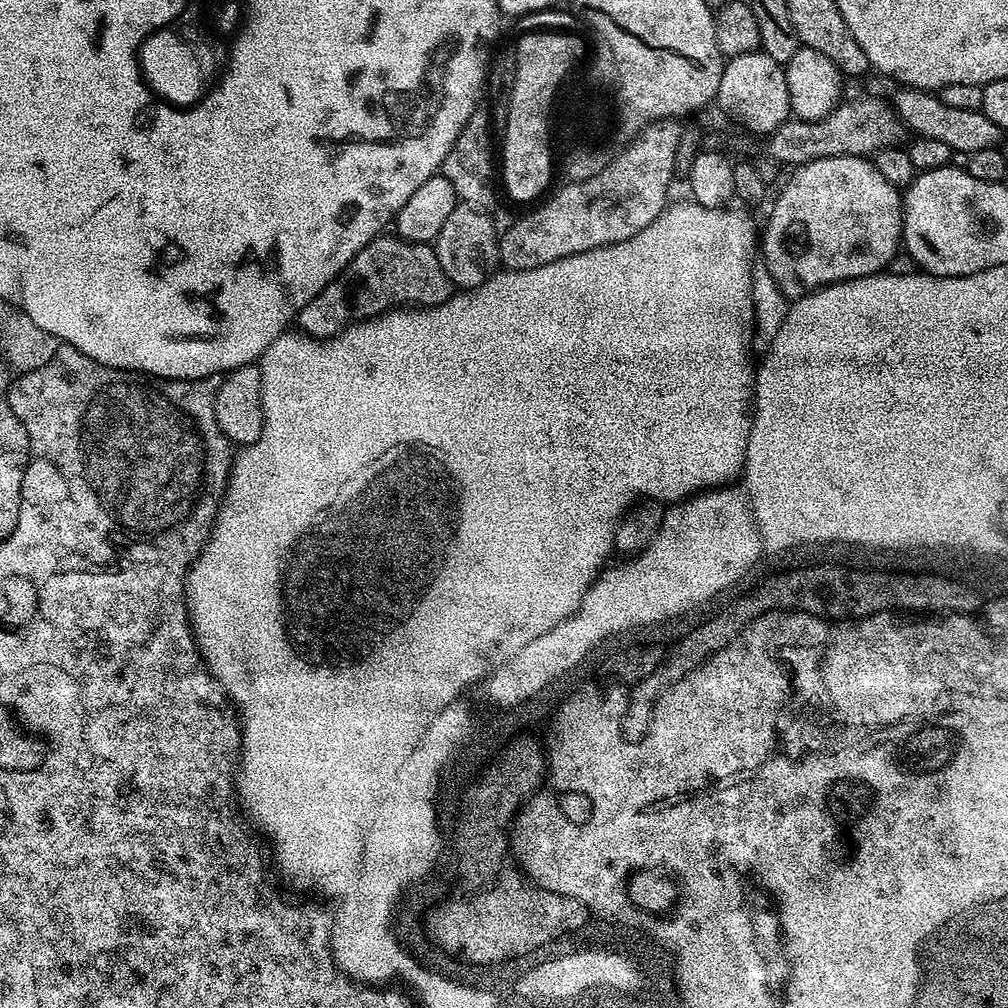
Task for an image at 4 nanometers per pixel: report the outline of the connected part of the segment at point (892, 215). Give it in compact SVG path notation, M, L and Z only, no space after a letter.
M827 156L811 160L809 164L801 164L795 169L796 172L784 184L784 189L776 196L772 204L772 213L768 216L768 225L762 228L762 263L768 268L774 282L780 287L781 293L787 298L796 298L801 295L802 289L815 290L827 288L830 284L841 284L844 280L863 280L866 276L874 276L883 273L888 264L894 258L896 252L901 251L902 237L904 235L904 209L902 207L901 189L890 186L886 178L876 168L871 159L862 156Z

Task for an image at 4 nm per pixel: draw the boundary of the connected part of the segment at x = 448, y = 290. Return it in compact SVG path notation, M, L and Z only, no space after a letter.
M381 234L371 240L335 280L306 302L300 311L298 324L312 336L335 336L357 320L380 316L397 306L441 304L452 295L454 286L450 278L446 278L446 270L442 270L442 262L438 262L438 254L432 244L415 244L395 234Z

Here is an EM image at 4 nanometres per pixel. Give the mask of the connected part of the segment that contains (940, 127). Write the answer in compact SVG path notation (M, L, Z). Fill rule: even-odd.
M904 88L897 94L896 100L894 99L894 107L911 131L912 128L916 131L917 137L925 136L934 138L934 142L946 142L946 146L950 146L953 153L967 154L978 150L990 150L1001 143L1001 128L994 126L994 122L990 122L990 118L986 118L984 112L951 108L940 100L939 95L931 91Z

